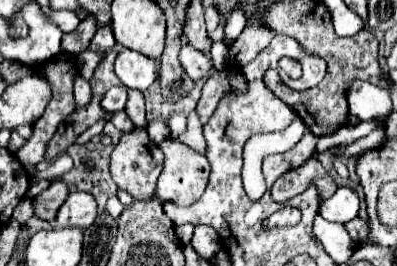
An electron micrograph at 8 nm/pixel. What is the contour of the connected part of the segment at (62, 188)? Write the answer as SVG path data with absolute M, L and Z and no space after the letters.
M55 179L49 189L45 189L43 193L39 193L35 199L33 199L33 209L35 209L35 215L45 219L45 221L53 221L57 217L57 211L59 207L63 205L63 201L67 199L69 191L67 191L67 185L61 181L61 179Z

